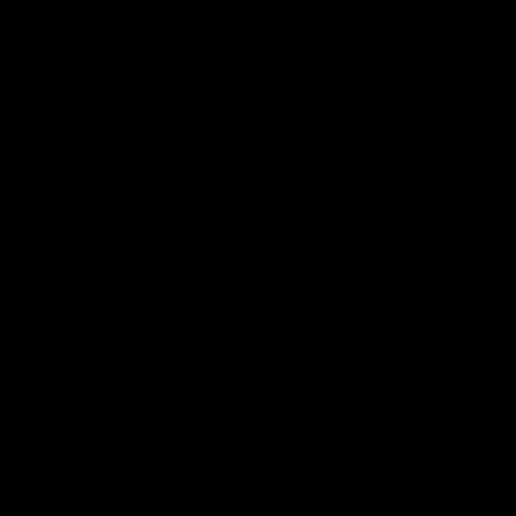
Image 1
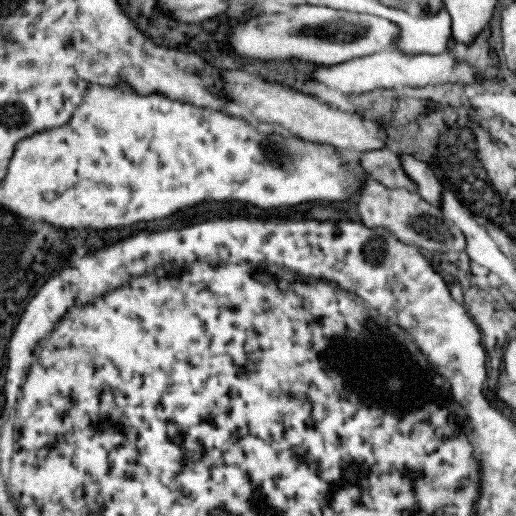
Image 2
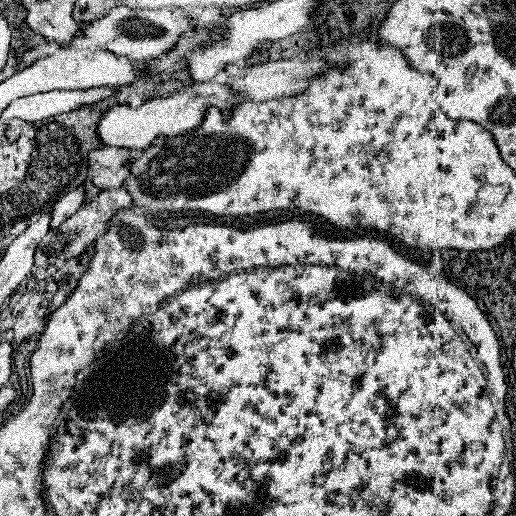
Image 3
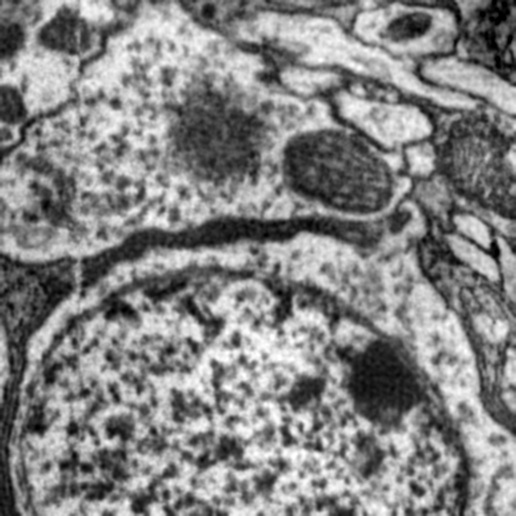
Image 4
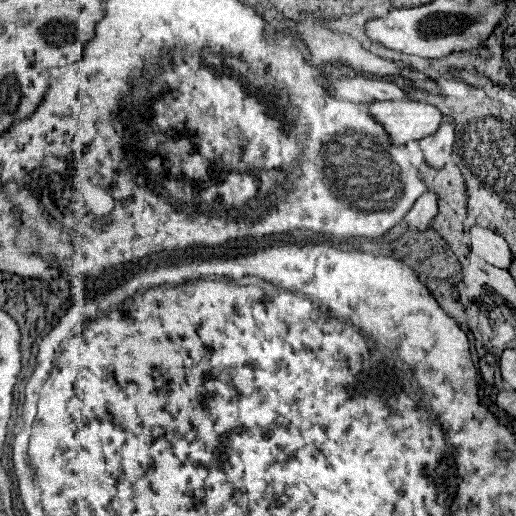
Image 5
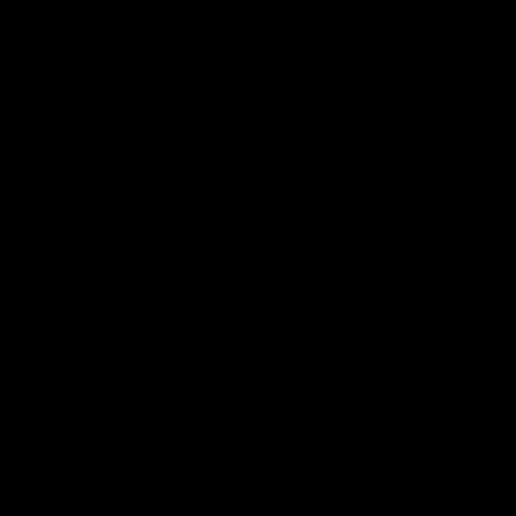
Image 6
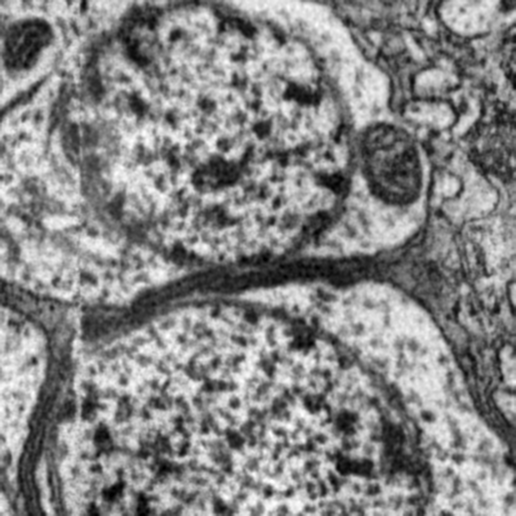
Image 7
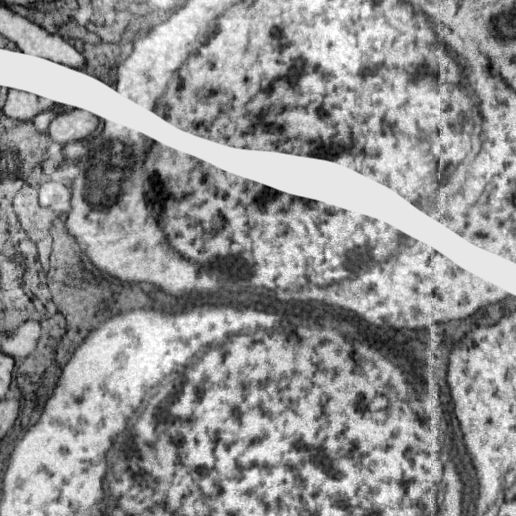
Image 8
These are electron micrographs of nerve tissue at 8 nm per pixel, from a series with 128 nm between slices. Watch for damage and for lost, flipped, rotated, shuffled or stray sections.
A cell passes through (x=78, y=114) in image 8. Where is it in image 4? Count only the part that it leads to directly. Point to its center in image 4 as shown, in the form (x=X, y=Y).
(x=391, y=127)

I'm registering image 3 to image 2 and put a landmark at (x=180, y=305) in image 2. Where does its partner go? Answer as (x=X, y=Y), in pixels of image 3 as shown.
(x=335, y=305)

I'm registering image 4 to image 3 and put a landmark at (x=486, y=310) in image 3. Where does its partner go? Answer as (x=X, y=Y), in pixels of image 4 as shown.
(x=29, y=310)

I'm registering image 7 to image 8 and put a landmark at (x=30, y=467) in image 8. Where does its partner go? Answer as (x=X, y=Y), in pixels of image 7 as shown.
(x=482, y=461)

